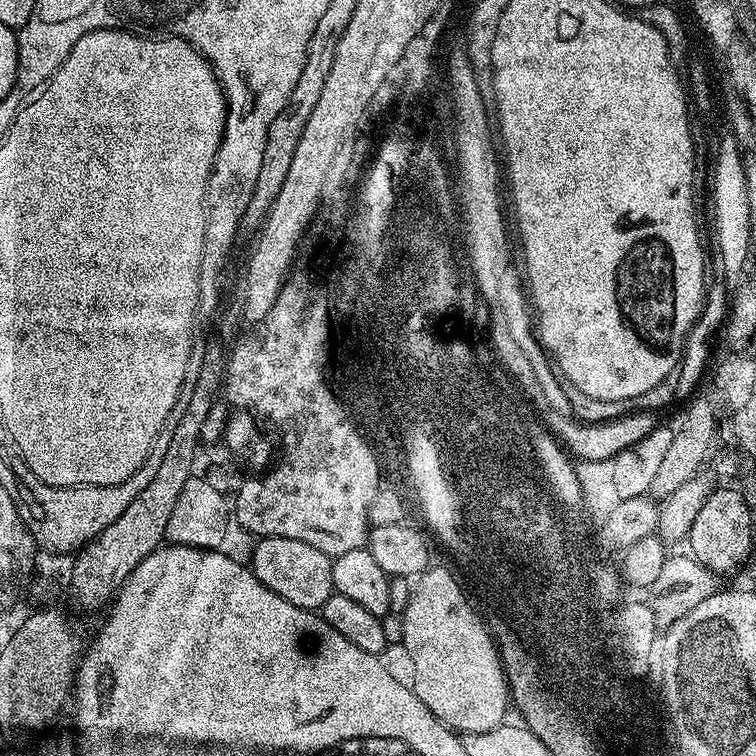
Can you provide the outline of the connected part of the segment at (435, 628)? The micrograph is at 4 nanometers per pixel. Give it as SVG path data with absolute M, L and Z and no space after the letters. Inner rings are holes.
M429 567L415 581L412 597L402 613L405 628L403 650L408 651L408 660L412 663L412 693L421 700L449 730L456 734L469 732L482 734L494 730L505 723L504 716L510 710L508 680L500 661L497 643L489 632L489 627L477 610L464 595L465 585L456 581L456 576L448 568Z

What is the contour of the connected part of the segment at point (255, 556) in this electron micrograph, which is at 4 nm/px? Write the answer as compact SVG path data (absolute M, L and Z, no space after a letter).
M261 536L255 541L250 567L262 586L270 586L270 590L286 598L286 602L294 602L299 608L319 610L334 591L332 561L333 557L322 554L322 550L314 550L314 546L306 546L306 542L281 536Z

